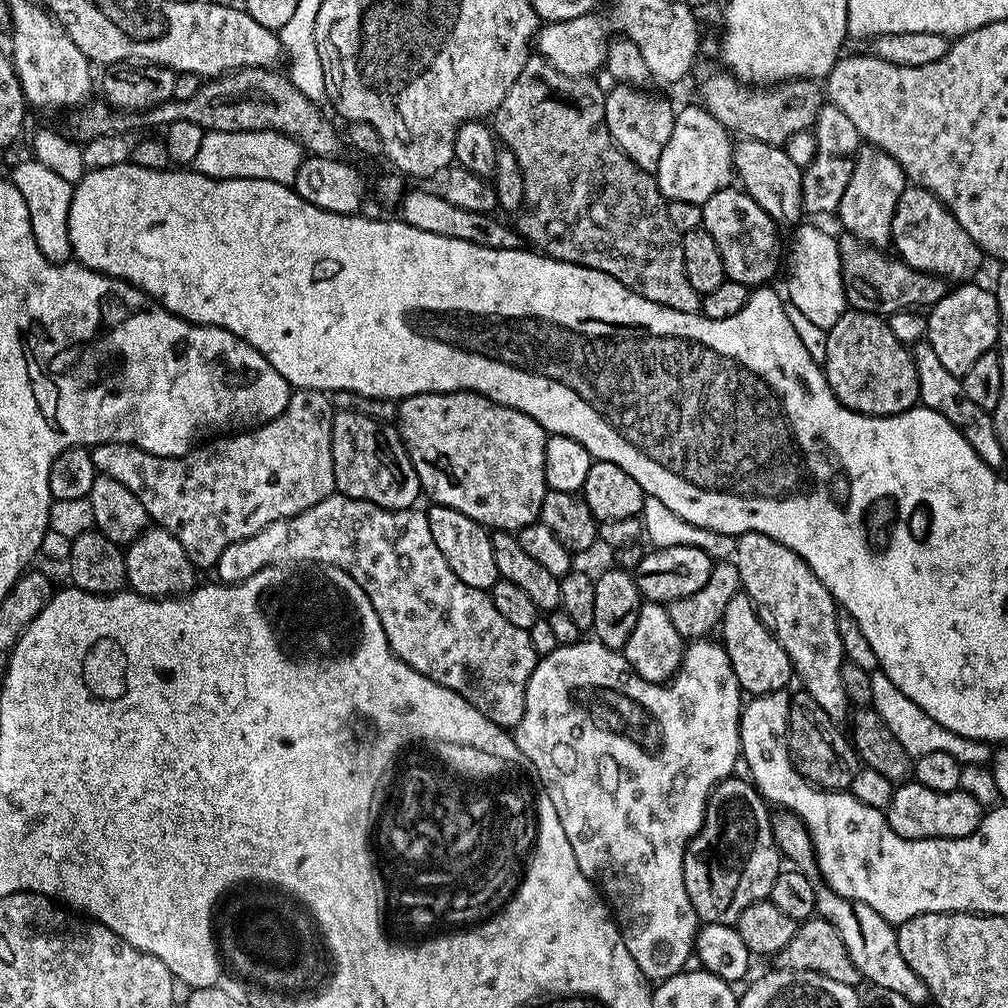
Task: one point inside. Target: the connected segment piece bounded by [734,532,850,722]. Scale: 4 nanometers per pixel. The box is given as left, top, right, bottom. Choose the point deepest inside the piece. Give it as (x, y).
(793, 603)

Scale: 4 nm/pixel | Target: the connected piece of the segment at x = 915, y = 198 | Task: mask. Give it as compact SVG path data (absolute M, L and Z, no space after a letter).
M915 186L905 187L902 198L898 198L892 223L891 247L896 248L895 255L916 272L925 272L928 276L940 276L945 282L971 281L975 277L972 275L983 266L984 260L986 261L986 253L976 245L974 238L970 238L970 234L966 234L966 230L962 230L962 226L958 226L954 214L950 214L948 207L934 194L930 194L930 190Z

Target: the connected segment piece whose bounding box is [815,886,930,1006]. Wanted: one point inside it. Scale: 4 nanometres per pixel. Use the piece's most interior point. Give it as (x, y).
(872, 944)

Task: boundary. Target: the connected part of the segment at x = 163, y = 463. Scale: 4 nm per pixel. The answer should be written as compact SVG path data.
M297 388L289 395L286 410L282 410L278 418L258 428L209 439L193 447L185 456L150 454L138 446L123 444L113 438L91 449L92 461L99 475L122 482L122 486L126 486L126 490L146 506L146 514L153 525L165 528L178 538L178 542L182 542L182 550L186 550L190 562L197 569L212 570L218 558L222 558L226 546L234 546L258 534L258 530L270 526L270 522L302 514L336 492L332 457L333 415L329 393Z

